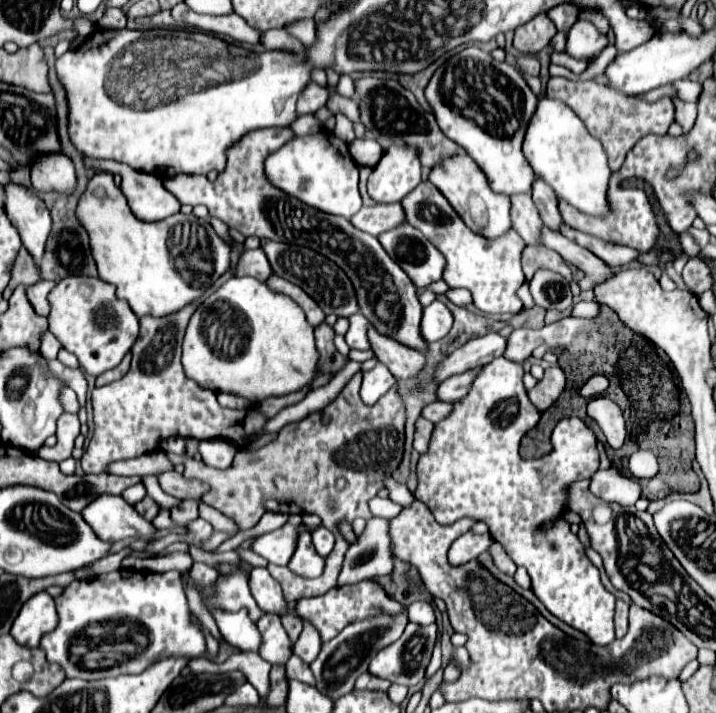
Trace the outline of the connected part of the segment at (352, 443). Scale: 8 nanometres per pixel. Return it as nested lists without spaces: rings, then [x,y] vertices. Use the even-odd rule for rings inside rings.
[[[357,372],[337,400],[321,412],[309,414],[299,422],[285,424],[279,430],[279,438],[259,450],[239,450],[233,464],[225,470],[211,468],[199,460],[185,462],[187,478],[197,478],[211,486],[211,492],[203,496],[203,502],[231,518],[239,530],[253,528],[265,512],[283,512],[317,514],[321,524],[335,534],[335,548],[327,556],[325,572],[319,578],[309,580],[295,576],[289,568],[269,566],[269,574],[281,584],[289,606],[301,598],[321,596],[337,586],[337,576],[341,572],[349,542],[343,540],[335,524],[343,518],[353,522],[357,516],[369,520],[371,512],[367,508],[367,500],[383,488],[383,478],[399,466],[403,456],[405,406],[397,394],[397,388],[393,386],[383,398],[379,398],[377,404],[365,406],[359,398],[359,386],[361,374]],[[323,418],[329,420],[323,422]]]

